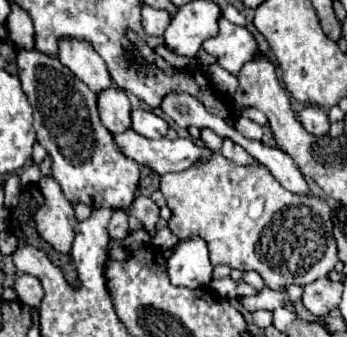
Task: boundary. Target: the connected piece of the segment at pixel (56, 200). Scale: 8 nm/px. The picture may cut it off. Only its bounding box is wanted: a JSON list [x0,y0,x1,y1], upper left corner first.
[35,177,77,253]

